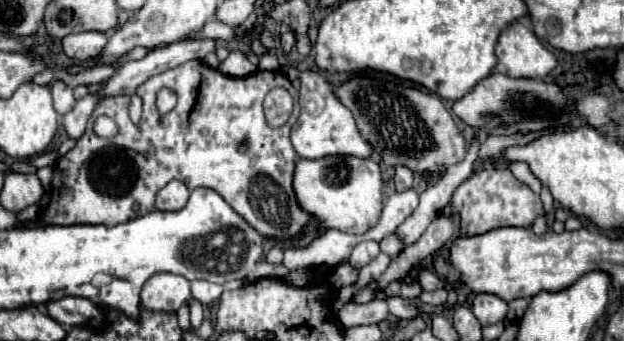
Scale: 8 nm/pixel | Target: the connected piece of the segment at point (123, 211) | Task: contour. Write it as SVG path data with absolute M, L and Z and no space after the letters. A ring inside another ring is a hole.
M190 60L138 86L138 96L144 102L140 124L134 124L128 116L130 96L100 98L86 134L76 142L74 150L58 160L52 202L44 210L42 220L34 224L112 226L128 222L152 212L158 190L170 180L182 180L190 190L198 186L216 190L262 236L274 240L298 238L312 220L300 208L292 188L296 150L290 144L290 128L297 122L300 109L296 104L284 126L268 126L262 100L276 86L296 90L280 70L258 70L252 76L232 78L208 68L202 60ZM162 88L172 88L178 96L178 104L166 116L160 116L156 110L156 94ZM100 114L116 120L120 130L116 138L106 140L94 134L92 124ZM244 140L248 150L240 152L238 146Z

